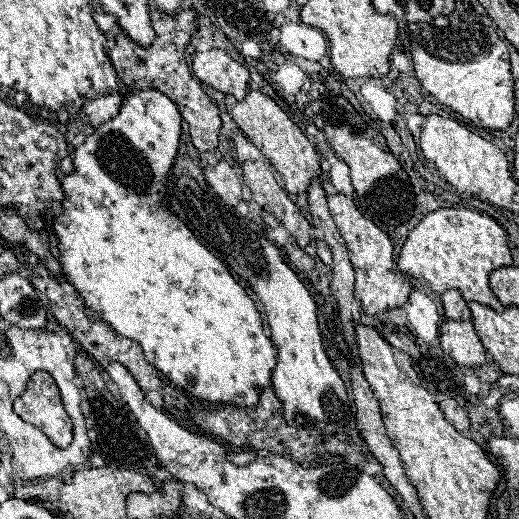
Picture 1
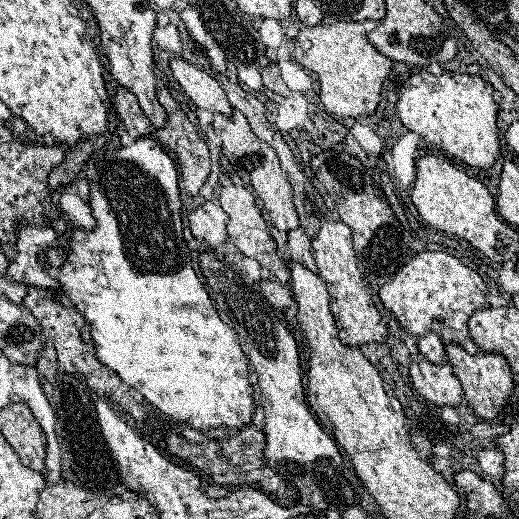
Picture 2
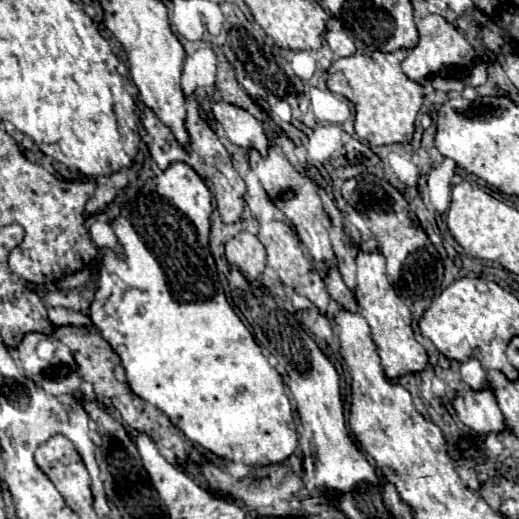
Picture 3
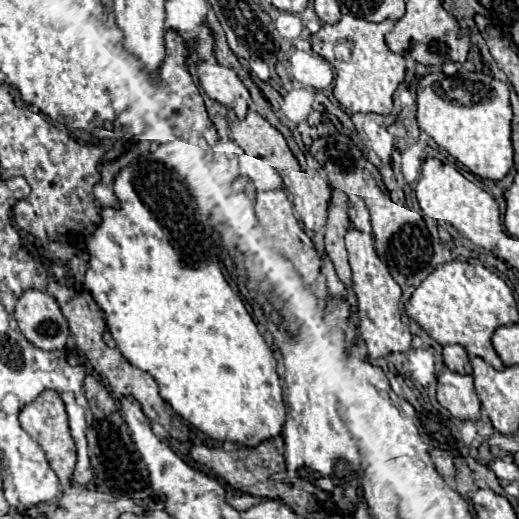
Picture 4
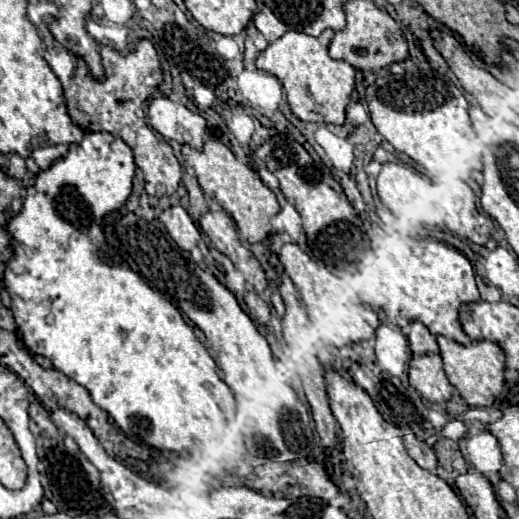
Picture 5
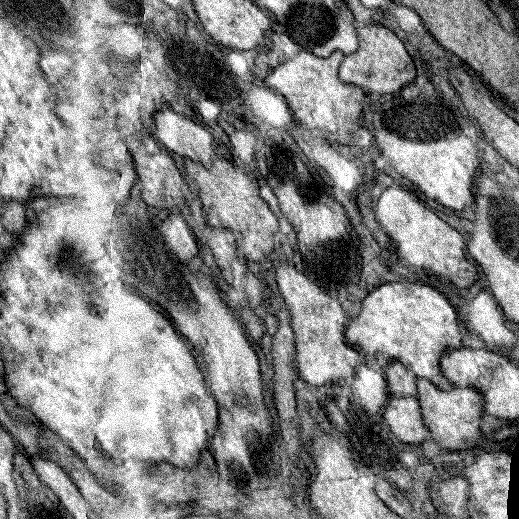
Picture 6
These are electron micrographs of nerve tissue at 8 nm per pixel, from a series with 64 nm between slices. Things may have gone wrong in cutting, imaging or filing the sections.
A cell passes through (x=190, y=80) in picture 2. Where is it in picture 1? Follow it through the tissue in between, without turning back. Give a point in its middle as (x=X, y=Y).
(x=217, y=69)

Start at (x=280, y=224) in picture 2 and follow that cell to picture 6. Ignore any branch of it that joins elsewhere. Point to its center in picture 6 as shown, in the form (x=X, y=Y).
(x=231, y=200)

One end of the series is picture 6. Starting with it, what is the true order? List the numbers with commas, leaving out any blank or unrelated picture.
6, 5, 1, 4, 3, 2

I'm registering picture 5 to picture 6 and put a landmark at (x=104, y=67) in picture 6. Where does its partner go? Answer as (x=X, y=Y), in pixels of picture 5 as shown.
(x=100, y=30)

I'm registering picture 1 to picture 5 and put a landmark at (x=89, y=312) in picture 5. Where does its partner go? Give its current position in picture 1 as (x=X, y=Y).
(x=136, y=265)

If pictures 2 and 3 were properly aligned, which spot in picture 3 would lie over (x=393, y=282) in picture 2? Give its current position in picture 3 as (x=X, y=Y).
(x=430, y=310)

